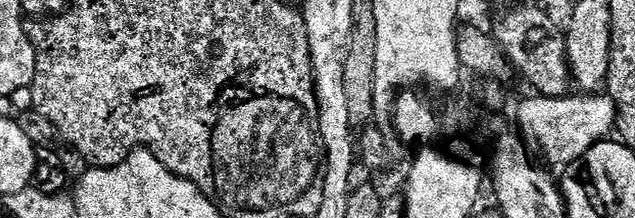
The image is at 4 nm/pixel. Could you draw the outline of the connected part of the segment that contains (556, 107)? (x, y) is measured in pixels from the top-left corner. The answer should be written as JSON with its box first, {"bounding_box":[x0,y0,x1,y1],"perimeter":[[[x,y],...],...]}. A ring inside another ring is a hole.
{"bounding_box":[516,93,618,165],"perimeter":[[[580,93],[567,97],[531,95],[516,111],[520,135],[529,152],[540,149],[547,161],[569,165],[597,144],[605,140],[615,128],[618,112],[612,97],[606,93]]]}

